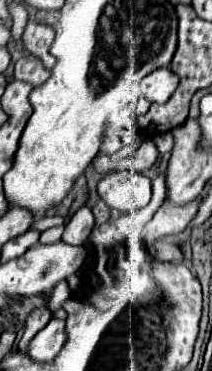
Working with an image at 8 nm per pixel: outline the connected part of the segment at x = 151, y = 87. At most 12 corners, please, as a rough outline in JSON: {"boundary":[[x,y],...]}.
{"boundary":[[169,67],[155,69],[141,81],[151,103],[165,103],[179,85]]}

